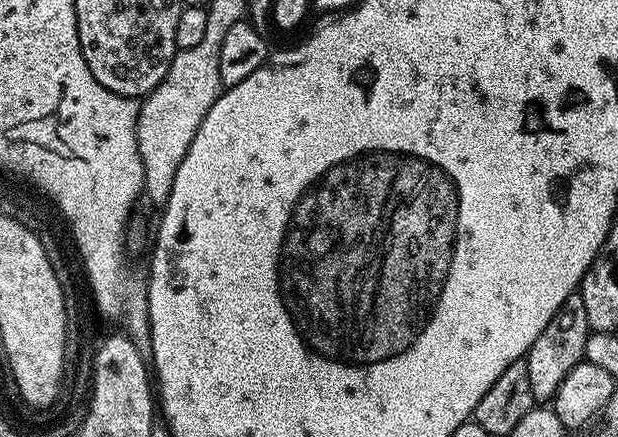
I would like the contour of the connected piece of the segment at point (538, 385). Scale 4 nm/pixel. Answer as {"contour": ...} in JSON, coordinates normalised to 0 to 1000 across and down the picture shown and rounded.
{"contour":[[[932,666],[916,682],[908,707],[890,730],[888,744],[882,748],[875,769],[869,771],[869,780],[851,808],[856,876],[867,924],[875,927],[887,920],[905,892],[905,881],[916,865],[919,851],[932,833],[942,828],[955,762],[942,675]]]}

